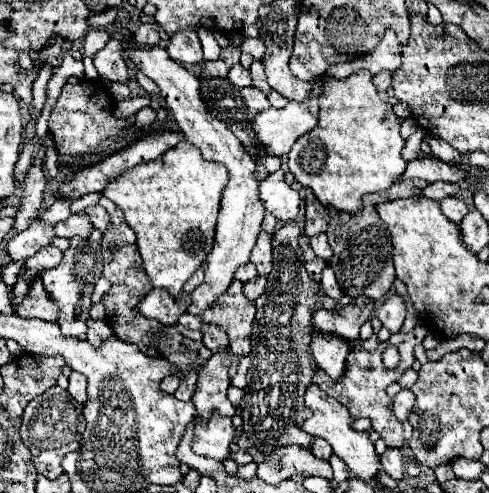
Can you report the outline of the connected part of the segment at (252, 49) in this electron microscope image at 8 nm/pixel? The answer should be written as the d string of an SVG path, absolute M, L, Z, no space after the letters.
M246 38L244 44L242 44L242 52L250 54L254 60L260 60L264 56L264 52L266 52L266 46L264 46L264 42L260 38Z

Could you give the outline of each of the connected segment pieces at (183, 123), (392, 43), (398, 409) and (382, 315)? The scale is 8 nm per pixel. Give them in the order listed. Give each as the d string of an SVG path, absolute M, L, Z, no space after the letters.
M118 20L112 22L110 28L114 30L114 34L122 34L120 40L124 44L126 56L148 78L152 78L156 82L156 86L160 88L160 94L168 102L168 106L170 106L180 130L184 132L184 136L194 146L200 148L200 152L202 152L202 156L206 156L206 160L222 164L230 172L230 184L226 186L224 196L222 196L222 208L220 208L220 216L218 216L214 248L200 266L204 270L204 282L190 294L192 304L188 306L188 314L200 316L204 310L208 310L222 296L222 292L226 292L226 288L234 280L236 268L250 260L250 252L256 244L260 224L262 224L262 218L264 218L264 206L262 206L262 200L258 196L260 194L258 180L254 178L256 162L250 158L250 154L244 150L244 146L236 140L236 136L230 132L230 128L222 120L218 120L210 114L210 110L204 104L202 92L200 92L200 80L192 72L188 72L178 62L174 62L162 46L150 46L150 48L136 46L134 36L126 34Z
M386 32L378 48L374 48L374 52L364 56L358 62L358 66L370 70L372 74L378 74L384 70L394 72L400 66L400 42L394 36L394 32Z
M400 390L400 392L394 396L394 408L392 408L392 412L394 412L394 416L396 416L398 420L404 422L404 420L408 418L412 406L414 406L414 394L412 394L410 390Z
M388 294L386 300L376 308L376 318L388 328L392 334L400 332L406 318L406 300L400 294Z

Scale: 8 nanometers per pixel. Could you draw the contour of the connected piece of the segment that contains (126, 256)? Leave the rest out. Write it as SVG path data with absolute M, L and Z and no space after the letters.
M102 196L98 204L102 208L106 208L106 212L110 214L110 228L104 232L104 238L102 238L102 256L104 256L104 272L102 274L104 274L104 278L108 278L112 282L110 292L102 300L102 304L106 308L106 322L122 342L136 344L148 356L156 356L158 352L150 344L150 340L152 340L152 334L158 332L158 328L162 324L144 318L136 308L136 304L152 290L150 278L146 276L146 272L142 268L142 258L138 256L136 236L134 236L132 228L126 224L126 220L122 216L122 210L112 200Z

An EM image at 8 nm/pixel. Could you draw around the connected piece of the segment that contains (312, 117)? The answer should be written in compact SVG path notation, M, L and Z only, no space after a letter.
M322 78L316 80L310 96L302 104L288 102L286 108L268 108L254 118L254 130L266 152L284 156L292 144L318 126L318 100L322 96Z

